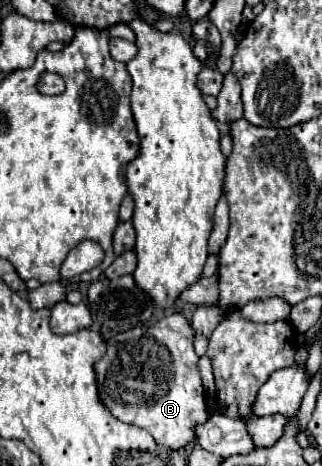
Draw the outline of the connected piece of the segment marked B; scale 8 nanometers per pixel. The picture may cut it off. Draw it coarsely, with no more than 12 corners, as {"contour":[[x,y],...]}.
{"contour":[[183,314],[107,340],[101,400],[181,450],[209,420]]}

